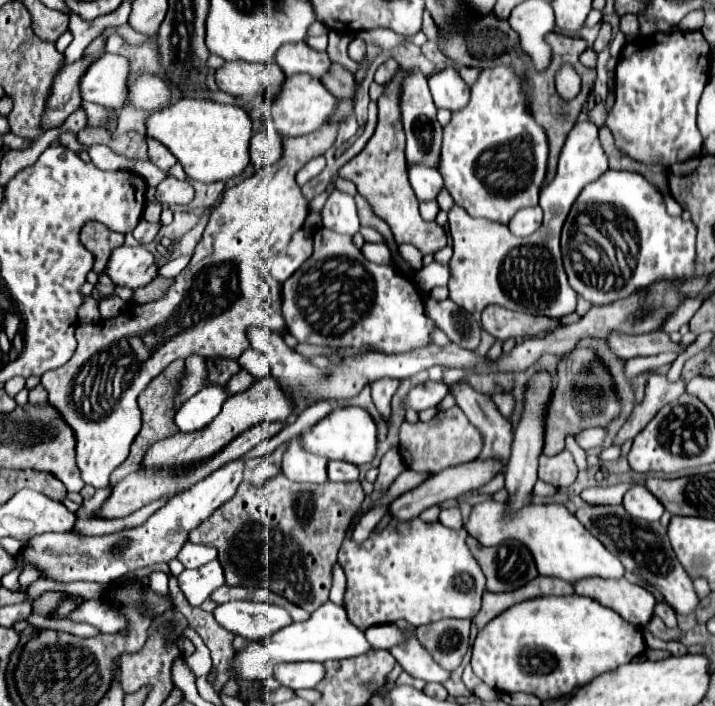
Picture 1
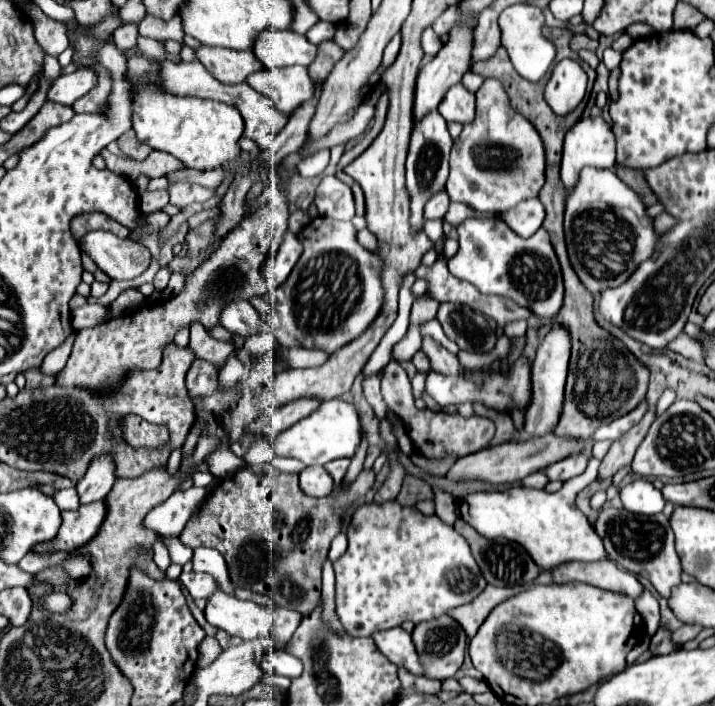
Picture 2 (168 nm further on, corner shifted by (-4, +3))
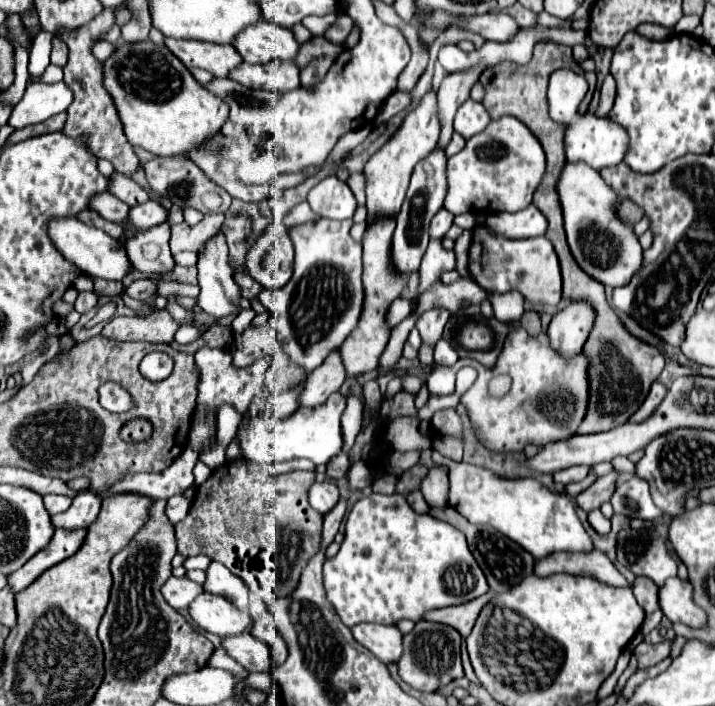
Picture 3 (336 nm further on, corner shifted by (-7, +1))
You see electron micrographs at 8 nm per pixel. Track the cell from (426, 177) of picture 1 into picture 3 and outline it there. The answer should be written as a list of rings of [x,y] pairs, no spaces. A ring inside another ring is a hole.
[[[442,208],[442,210],[432,218],[430,238],[444,238],[444,234],[448,232],[448,228],[452,226],[452,220],[454,220],[454,216],[452,216],[448,210]]]

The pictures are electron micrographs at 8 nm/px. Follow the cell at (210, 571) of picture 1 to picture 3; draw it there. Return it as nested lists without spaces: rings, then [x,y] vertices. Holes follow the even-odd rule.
[[[170,576],[162,586],[162,596],[174,610],[184,610],[188,604],[202,592],[202,586],[188,580],[188,578],[176,578]]]

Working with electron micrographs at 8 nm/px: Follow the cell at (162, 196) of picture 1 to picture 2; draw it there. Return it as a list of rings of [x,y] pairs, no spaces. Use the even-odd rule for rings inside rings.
[[[145,190],[145,192],[139,196],[139,210],[151,214],[151,212],[161,210],[167,202],[169,202],[169,190],[155,190],[155,192]]]

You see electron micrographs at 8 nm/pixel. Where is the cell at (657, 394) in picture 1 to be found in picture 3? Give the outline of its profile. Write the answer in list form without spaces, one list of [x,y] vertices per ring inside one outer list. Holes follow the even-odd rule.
[[[612,472],[608,476],[598,478],[588,490],[584,490],[582,494],[576,496],[576,504],[586,514],[592,512],[592,510],[596,510],[596,508],[600,508],[604,502],[610,500],[610,496],[612,496],[612,492],[616,488],[616,476],[618,476],[618,472]]]

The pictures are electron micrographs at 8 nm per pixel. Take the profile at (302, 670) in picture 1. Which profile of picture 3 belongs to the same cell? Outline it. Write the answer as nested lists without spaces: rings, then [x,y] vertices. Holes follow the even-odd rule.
[[[248,632],[242,636],[222,638],[222,648],[228,652],[230,658],[242,664],[248,672],[270,672],[272,670],[270,648]]]

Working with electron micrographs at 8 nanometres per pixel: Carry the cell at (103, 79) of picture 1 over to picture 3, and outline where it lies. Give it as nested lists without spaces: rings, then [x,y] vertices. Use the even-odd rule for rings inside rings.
[[[64,82],[28,84],[24,98],[14,106],[8,124],[16,130],[30,124],[40,124],[60,112],[66,112],[70,102],[72,92],[64,86]]]

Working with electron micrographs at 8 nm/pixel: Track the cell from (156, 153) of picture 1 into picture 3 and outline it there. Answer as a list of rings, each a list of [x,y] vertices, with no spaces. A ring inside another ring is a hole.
[[[156,156],[154,160],[146,162],[146,180],[156,194],[170,200],[178,208],[196,208],[204,214],[212,214],[212,212],[224,214],[232,202],[232,196],[224,188],[220,188],[218,184],[208,180],[202,174],[202,170],[184,156]],[[212,192],[214,192],[214,200],[210,196]],[[206,196],[210,196],[210,198],[204,200]]]

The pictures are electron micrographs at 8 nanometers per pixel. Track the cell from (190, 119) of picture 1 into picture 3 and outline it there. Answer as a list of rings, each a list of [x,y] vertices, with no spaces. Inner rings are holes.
[[[120,42],[104,60],[104,86],[110,92],[126,140],[156,156],[178,156],[198,146],[222,128],[228,106],[194,80],[190,70],[166,46],[144,42]]]

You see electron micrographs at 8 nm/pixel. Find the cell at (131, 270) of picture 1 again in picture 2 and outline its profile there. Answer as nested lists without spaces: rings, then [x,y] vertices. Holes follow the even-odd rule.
[[[95,230],[83,238],[87,254],[111,280],[131,280],[141,276],[151,264],[151,252],[129,238],[121,240],[111,232]]]

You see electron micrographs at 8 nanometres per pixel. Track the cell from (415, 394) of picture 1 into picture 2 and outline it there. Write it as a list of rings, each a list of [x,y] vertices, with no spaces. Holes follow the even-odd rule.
[[[521,356],[511,368],[509,368],[509,376],[497,376],[491,374],[487,376],[483,370],[473,370],[471,376],[467,378],[451,378],[451,376],[443,376],[437,372],[429,372],[427,382],[425,382],[425,392],[441,406],[449,406],[449,404],[461,404],[461,402],[485,402],[487,406],[495,408],[495,410],[511,410],[511,408],[527,408],[527,400],[531,396],[531,368],[527,364],[527,360]]]

